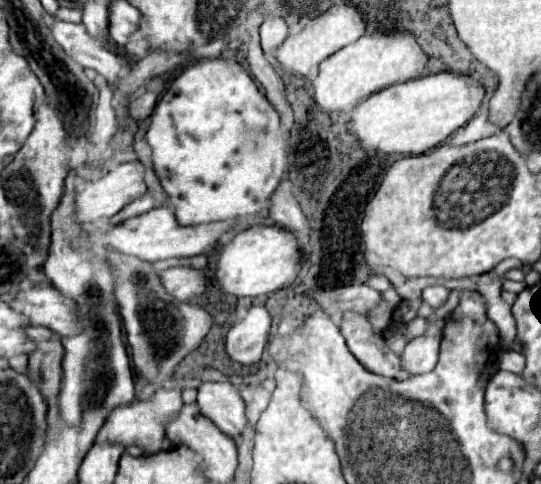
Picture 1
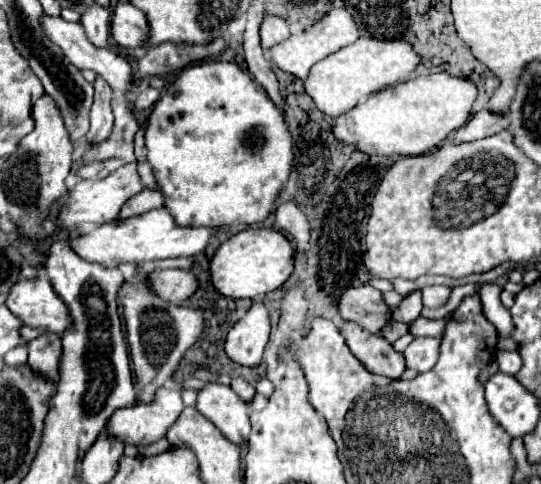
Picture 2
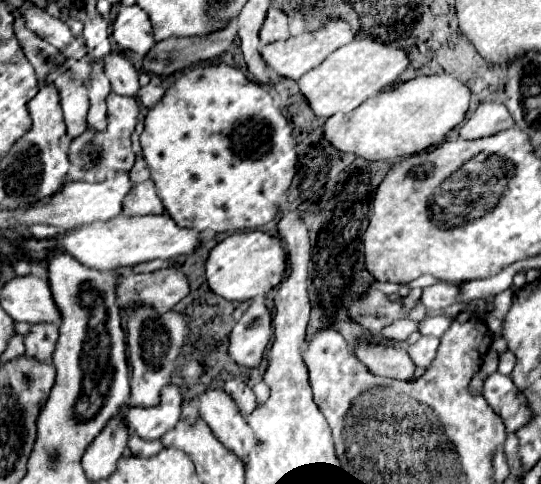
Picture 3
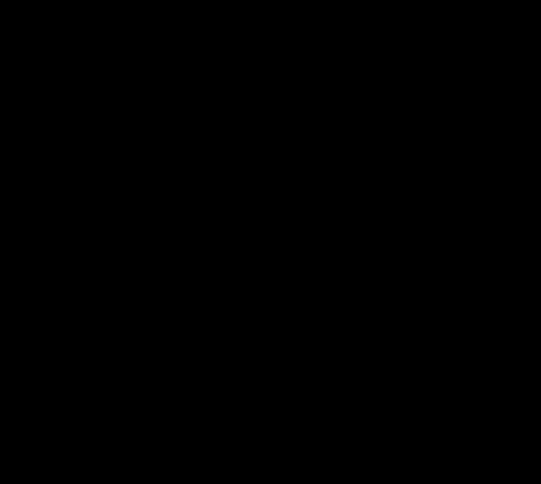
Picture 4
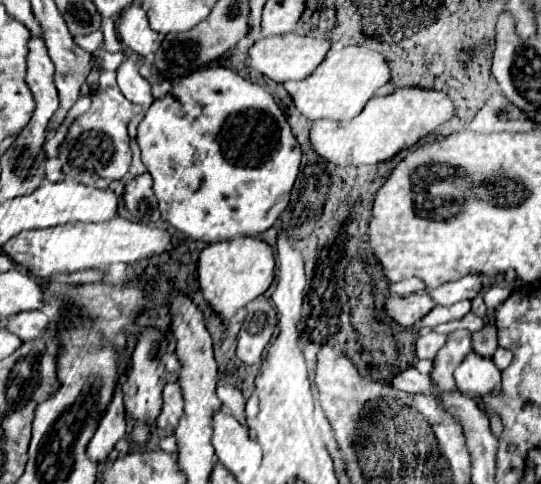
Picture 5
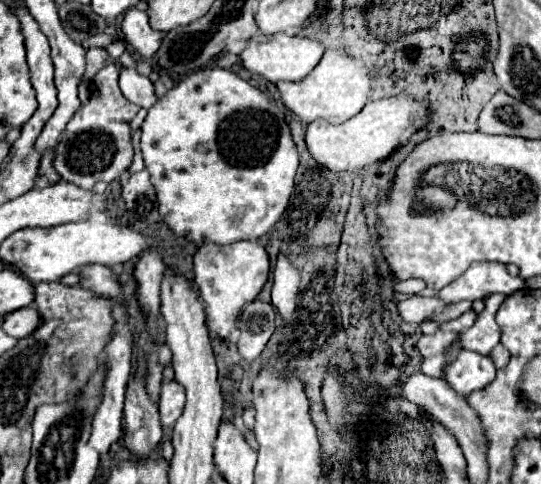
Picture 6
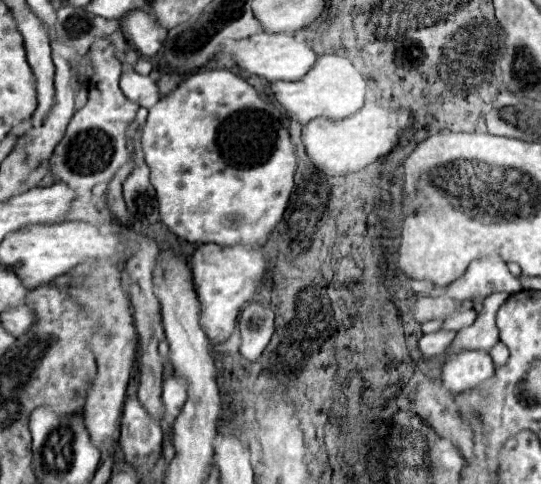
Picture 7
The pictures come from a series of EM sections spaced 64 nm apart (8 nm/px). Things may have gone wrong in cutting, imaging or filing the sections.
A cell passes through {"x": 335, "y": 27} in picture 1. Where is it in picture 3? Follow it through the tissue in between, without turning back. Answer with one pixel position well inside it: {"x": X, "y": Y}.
{"x": 293, "y": 58}

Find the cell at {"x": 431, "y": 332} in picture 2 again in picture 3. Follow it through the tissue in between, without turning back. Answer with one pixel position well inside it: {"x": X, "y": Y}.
{"x": 429, "y": 327}

